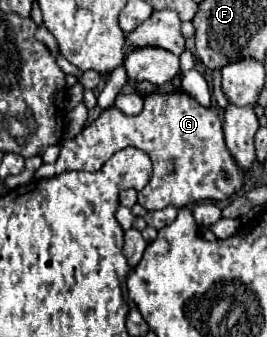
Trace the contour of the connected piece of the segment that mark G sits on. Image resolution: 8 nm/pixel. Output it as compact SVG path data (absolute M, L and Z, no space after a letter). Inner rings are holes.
M175 89L173 93L145 95L143 111L133 117L125 115L117 107L107 107L77 137L63 141L55 165L43 163L35 177L53 177L75 167L83 171L97 171L109 159L109 155L125 147L145 151L153 163L153 175L139 191L139 203L147 211L159 211L167 205L181 209L199 201L225 201L243 187L243 171L235 165L225 147L219 113L213 107L201 107L181 89Z

